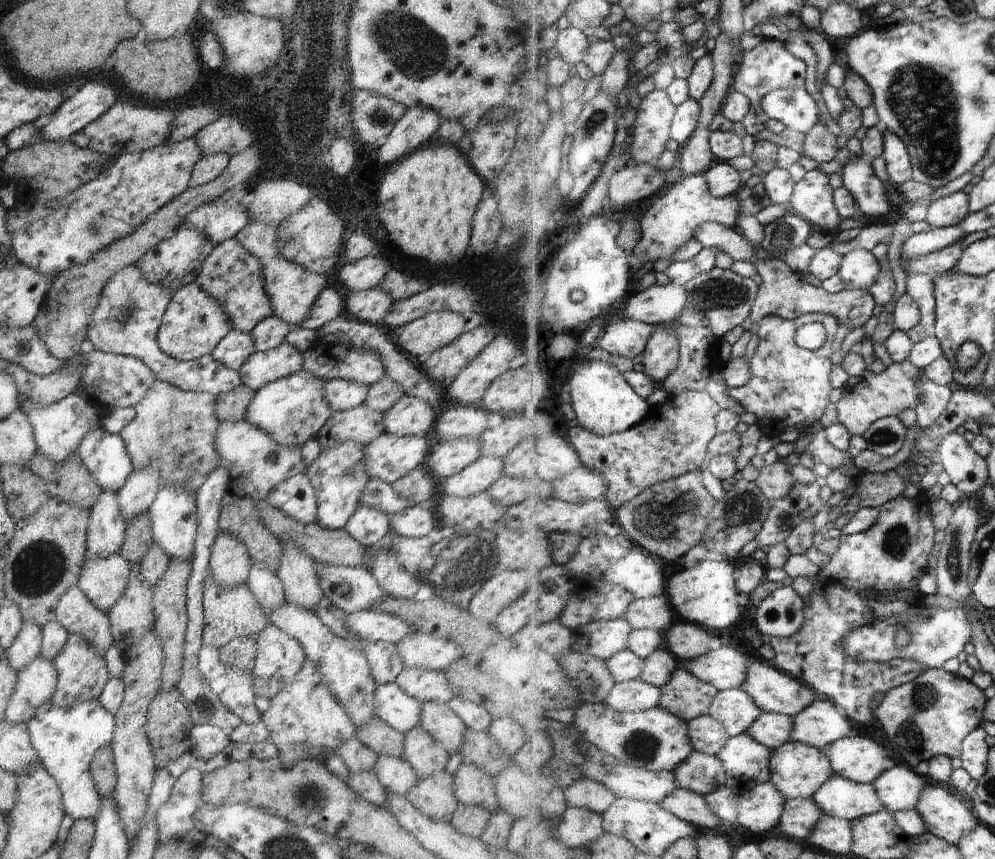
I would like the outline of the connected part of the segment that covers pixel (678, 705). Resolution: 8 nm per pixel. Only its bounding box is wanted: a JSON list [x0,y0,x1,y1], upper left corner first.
[661,667,721,723]

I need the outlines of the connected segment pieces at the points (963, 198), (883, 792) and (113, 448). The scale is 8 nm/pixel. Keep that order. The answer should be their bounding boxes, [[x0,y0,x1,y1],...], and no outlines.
[[927,192,972,228],[873,766,930,812],[77,426,133,494]]

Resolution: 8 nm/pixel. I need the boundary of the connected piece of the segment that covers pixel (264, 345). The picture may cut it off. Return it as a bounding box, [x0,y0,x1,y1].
[249,315,293,352]

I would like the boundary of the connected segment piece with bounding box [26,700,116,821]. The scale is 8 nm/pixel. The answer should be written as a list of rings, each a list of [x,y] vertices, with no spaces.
[[[98,700],[76,702],[69,711],[52,706],[49,701],[38,706],[36,716],[30,718],[26,726],[39,763],[58,784],[65,814],[70,814],[74,820],[96,821],[102,802],[90,776],[90,762],[96,750],[112,743],[114,716],[106,712]]]

